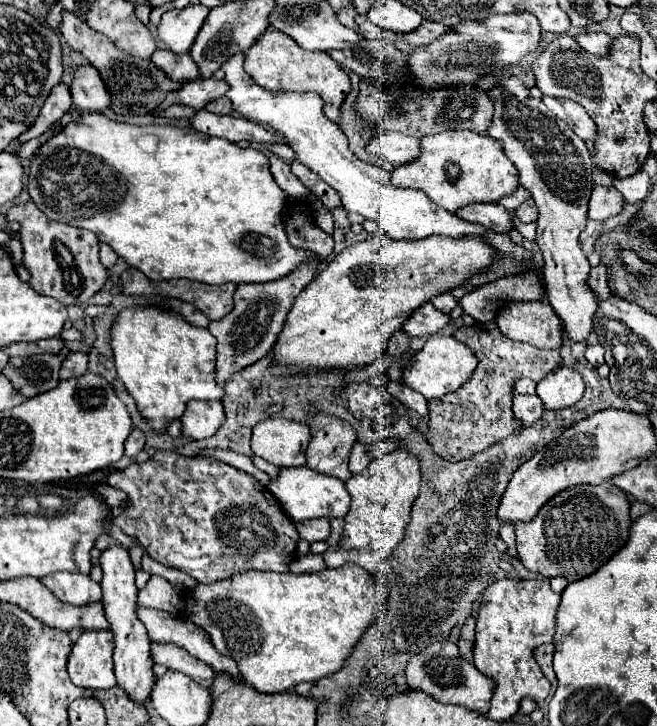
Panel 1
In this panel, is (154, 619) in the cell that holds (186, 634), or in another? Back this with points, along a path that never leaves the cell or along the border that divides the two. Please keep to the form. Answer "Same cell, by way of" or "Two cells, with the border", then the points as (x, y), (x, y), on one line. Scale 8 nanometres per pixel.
Same cell, by way of (170, 624)

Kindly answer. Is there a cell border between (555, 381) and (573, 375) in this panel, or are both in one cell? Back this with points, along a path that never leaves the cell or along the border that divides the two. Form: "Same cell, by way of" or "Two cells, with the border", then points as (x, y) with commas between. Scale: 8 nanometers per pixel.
Same cell, by way of (568, 373)

